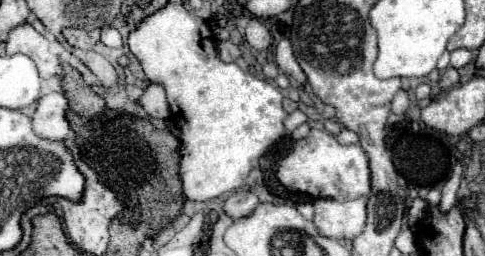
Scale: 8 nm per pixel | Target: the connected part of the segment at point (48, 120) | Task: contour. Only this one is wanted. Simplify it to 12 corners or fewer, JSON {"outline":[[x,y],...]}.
{"outline":[[62,91],[44,95],[32,117],[36,135],[74,135]]}

